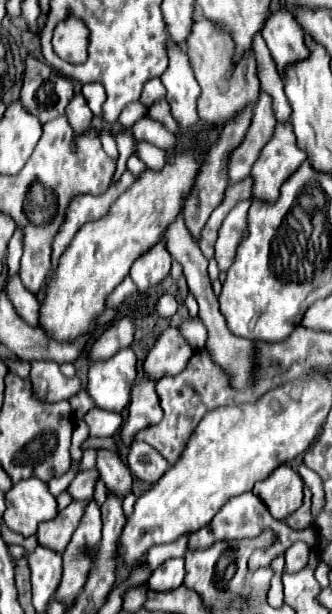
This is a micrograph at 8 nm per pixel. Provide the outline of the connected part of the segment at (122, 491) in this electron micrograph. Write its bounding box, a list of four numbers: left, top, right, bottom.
[96,450,132,500]

